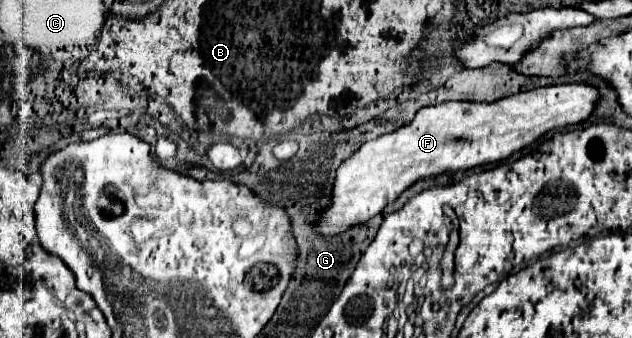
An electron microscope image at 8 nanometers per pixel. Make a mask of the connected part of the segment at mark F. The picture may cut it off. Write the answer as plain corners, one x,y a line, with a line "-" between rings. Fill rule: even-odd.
566,83
538,87
494,103
444,101
440,105
424,107
416,113
416,119
410,125
368,141
340,165
332,205
322,213
316,231
332,237
348,231
356,223
366,223
378,215
386,203
392,203
404,189
422,177
436,177
444,171
466,171
476,165
502,161
556,127
586,121
596,99
598,91
594,87

